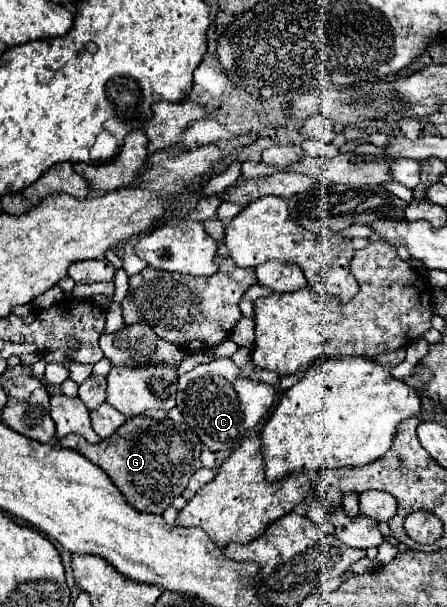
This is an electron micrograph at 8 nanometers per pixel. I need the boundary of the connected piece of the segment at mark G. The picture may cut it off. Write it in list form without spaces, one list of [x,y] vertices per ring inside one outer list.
[[[138,416],[126,420],[126,424],[122,424],[110,438],[98,444],[88,444],[78,434],[70,434],[56,444],[62,448],[74,448],[92,464],[100,466],[110,476],[114,486],[124,494],[130,506],[150,514],[162,514],[172,500],[184,492],[190,476],[202,468],[202,442],[184,422],[154,422],[146,416]]]

